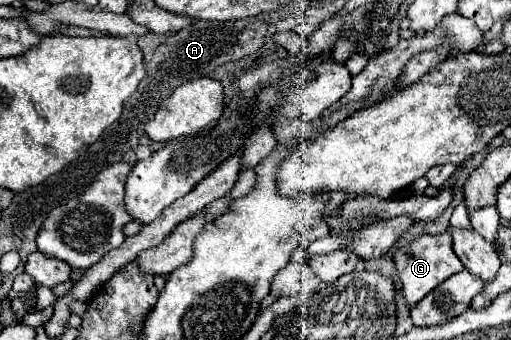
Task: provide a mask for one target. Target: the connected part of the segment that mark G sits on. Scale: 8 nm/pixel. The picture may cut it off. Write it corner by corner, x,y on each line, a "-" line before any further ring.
442,232
436,236
424,234
420,238
416,238
412,244
406,244
404,248
396,250
394,264
396,264
398,276
402,282
402,290
404,290
404,296
406,296
406,302
410,308
416,306
428,292
432,292
446,278
464,270
464,264
460,264
458,256
452,250
452,236
448,232

